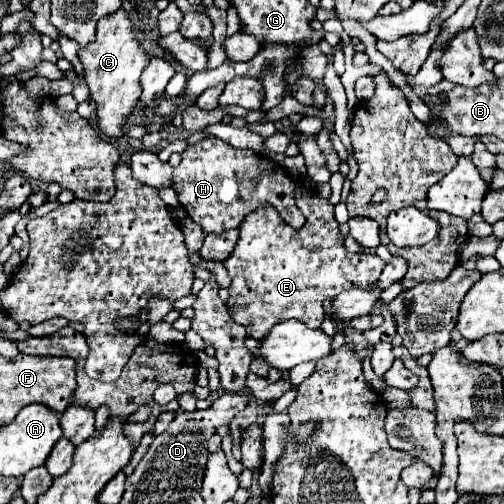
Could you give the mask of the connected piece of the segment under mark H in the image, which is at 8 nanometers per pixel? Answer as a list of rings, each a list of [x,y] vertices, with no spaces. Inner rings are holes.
[[[214,135],[184,149],[180,165],[172,171],[172,189],[178,193],[178,201],[186,209],[186,215],[198,223],[204,233],[218,235],[236,229],[242,219],[260,205],[272,205],[294,229],[302,227],[306,221],[296,207],[296,183],[282,165],[266,155],[260,157],[254,151],[234,149],[230,143]]]

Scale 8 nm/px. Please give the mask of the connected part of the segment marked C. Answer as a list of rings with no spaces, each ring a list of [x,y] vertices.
[[[124,9],[102,17],[96,27],[96,41],[80,49],[80,59],[84,65],[84,81],[90,89],[90,97],[96,103],[98,129],[104,137],[118,139],[124,135],[124,123],[132,115],[140,99],[140,75],[148,65],[148,55],[136,41],[132,21]]]

